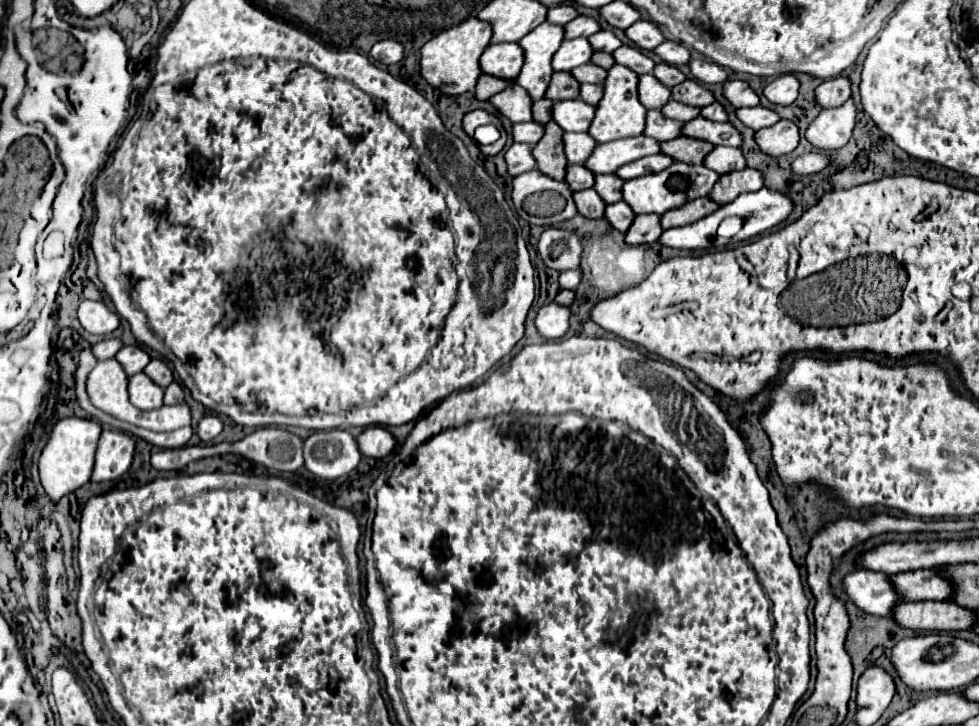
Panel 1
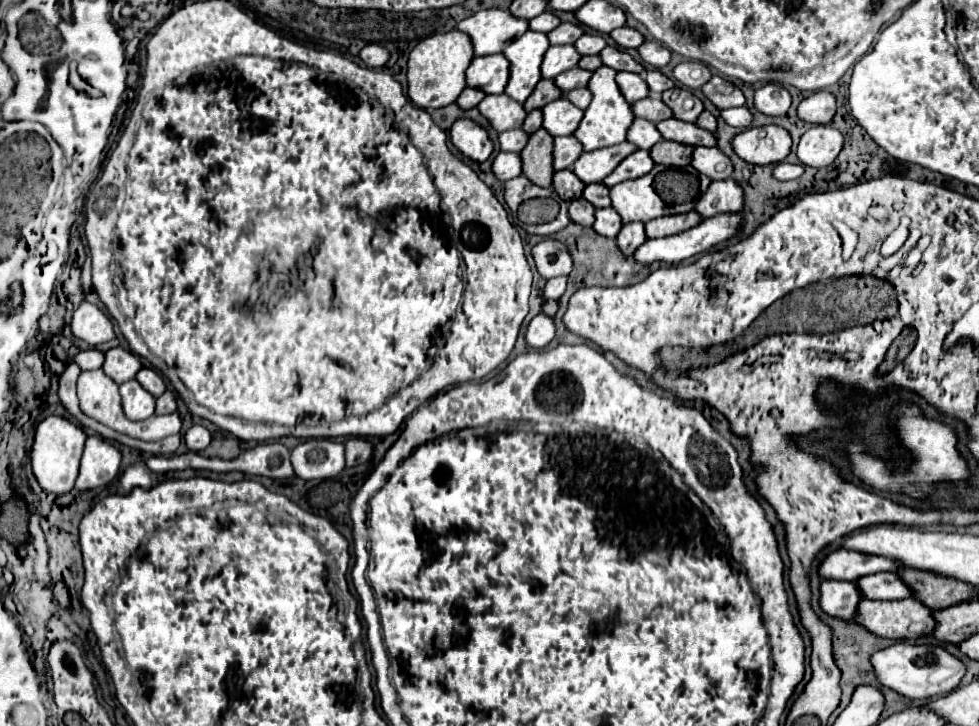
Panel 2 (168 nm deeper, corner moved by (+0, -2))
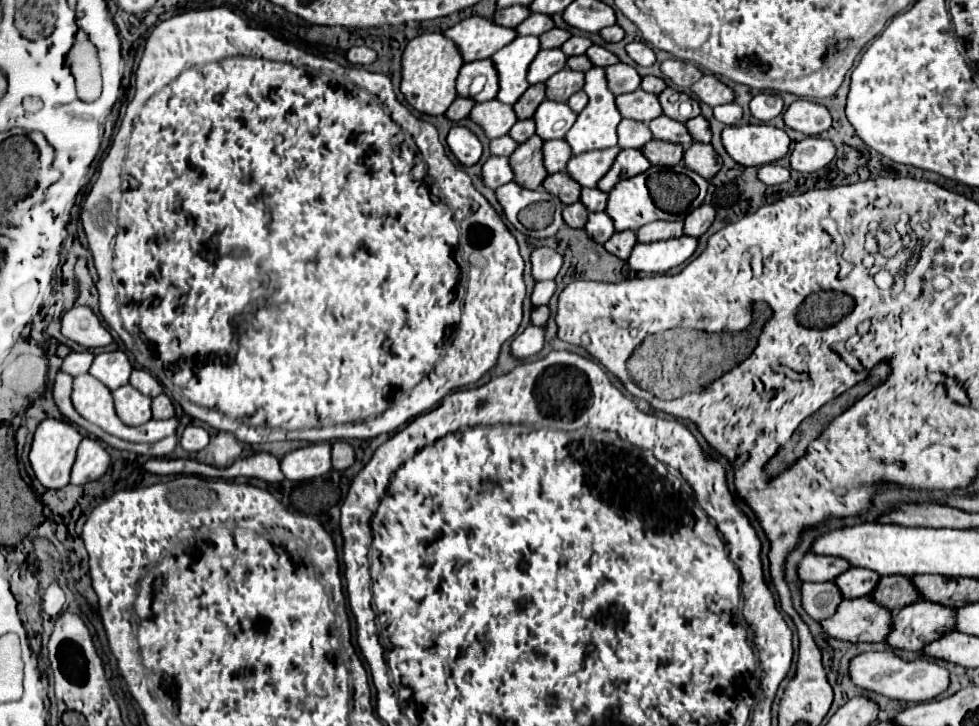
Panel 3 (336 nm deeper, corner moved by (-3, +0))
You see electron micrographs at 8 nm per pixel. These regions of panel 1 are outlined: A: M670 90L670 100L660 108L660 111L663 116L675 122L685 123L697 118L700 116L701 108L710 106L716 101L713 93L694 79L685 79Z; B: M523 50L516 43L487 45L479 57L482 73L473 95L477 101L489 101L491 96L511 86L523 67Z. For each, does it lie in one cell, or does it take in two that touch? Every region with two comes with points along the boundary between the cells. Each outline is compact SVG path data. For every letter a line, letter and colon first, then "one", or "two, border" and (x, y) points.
A: two, border (670, 99), (685, 103), (700, 108)
B: two, border (482, 74), (486, 73), (513, 81)

